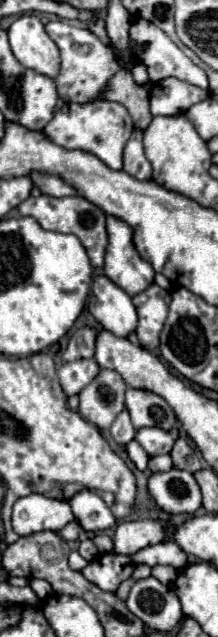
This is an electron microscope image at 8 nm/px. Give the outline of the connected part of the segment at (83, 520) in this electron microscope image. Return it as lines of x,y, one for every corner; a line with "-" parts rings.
84,489
84,491
76,493
68,503
72,507
72,513
74,513
76,521
88,533
106,531
106,529
116,525
116,517
106,507
104,499
90,489

